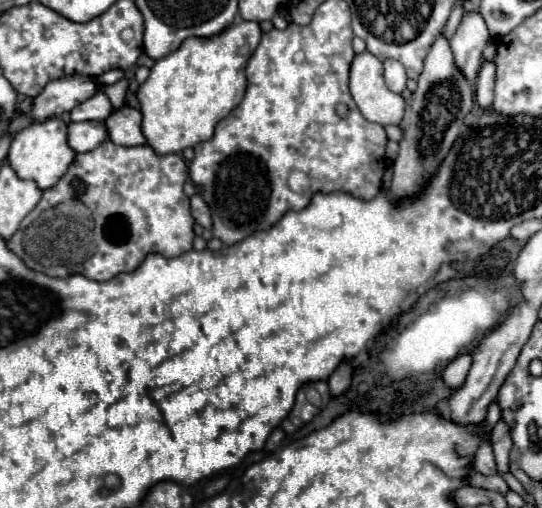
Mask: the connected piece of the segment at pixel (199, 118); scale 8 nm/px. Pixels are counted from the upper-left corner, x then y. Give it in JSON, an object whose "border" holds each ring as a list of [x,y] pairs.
{"border":[[[240,20],[216,36],[186,38],[182,46],[156,60],[148,80],[138,88],[142,110],[142,132],[156,154],[182,152],[198,142],[210,140],[218,120],[226,118],[246,94],[246,62],[262,36],[258,22]]]}

